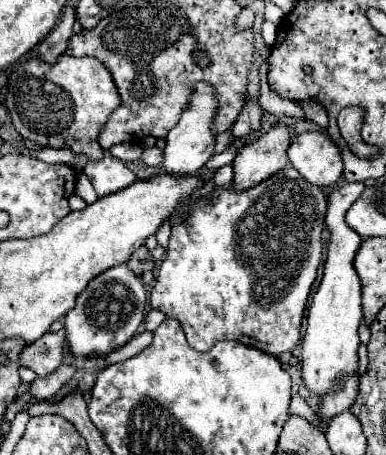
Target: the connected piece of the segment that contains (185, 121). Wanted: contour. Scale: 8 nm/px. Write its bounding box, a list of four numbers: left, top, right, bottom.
[163,81,219,175]

